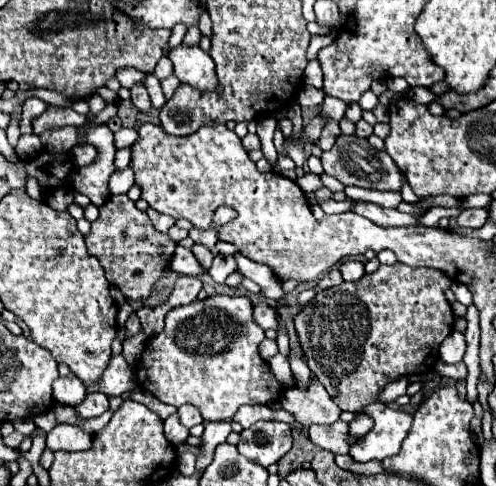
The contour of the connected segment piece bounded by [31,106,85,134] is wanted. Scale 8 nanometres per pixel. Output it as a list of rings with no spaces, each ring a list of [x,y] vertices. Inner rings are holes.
[[[47,108],[41,116],[37,116],[31,126],[33,126],[33,134],[41,134],[43,130],[53,130],[59,126],[81,126],[85,122],[85,116],[77,114],[73,108]]]

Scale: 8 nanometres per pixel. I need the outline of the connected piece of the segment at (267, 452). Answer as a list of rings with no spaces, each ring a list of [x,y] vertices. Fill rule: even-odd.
[[[259,420],[251,428],[241,432],[239,452],[249,460],[271,466],[291,448],[291,426],[285,422],[265,422]]]

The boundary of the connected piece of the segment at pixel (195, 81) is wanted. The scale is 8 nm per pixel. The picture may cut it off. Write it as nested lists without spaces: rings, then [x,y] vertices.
[[[179,44],[167,56],[173,62],[175,76],[183,84],[189,84],[199,90],[215,90],[219,86],[215,78],[215,64],[211,56],[203,52],[199,46]]]

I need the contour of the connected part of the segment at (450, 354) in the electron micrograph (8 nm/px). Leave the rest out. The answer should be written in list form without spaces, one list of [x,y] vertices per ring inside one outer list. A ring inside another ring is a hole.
[[[453,330],[439,346],[439,354],[441,354],[441,362],[445,364],[457,364],[463,360],[465,354],[465,336],[457,330]]]

